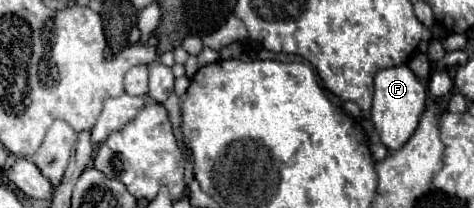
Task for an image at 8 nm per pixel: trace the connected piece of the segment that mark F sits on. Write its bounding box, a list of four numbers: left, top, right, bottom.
[372,67,426,151]

